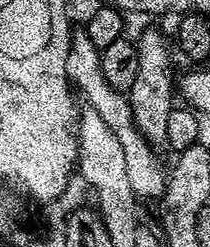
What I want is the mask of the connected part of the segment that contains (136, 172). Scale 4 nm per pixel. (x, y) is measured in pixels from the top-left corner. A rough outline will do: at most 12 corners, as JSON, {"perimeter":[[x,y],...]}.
{"perimeter":[[73,31],[69,85],[114,132],[134,194],[163,197],[165,165],[127,95],[102,75],[100,49]]}

